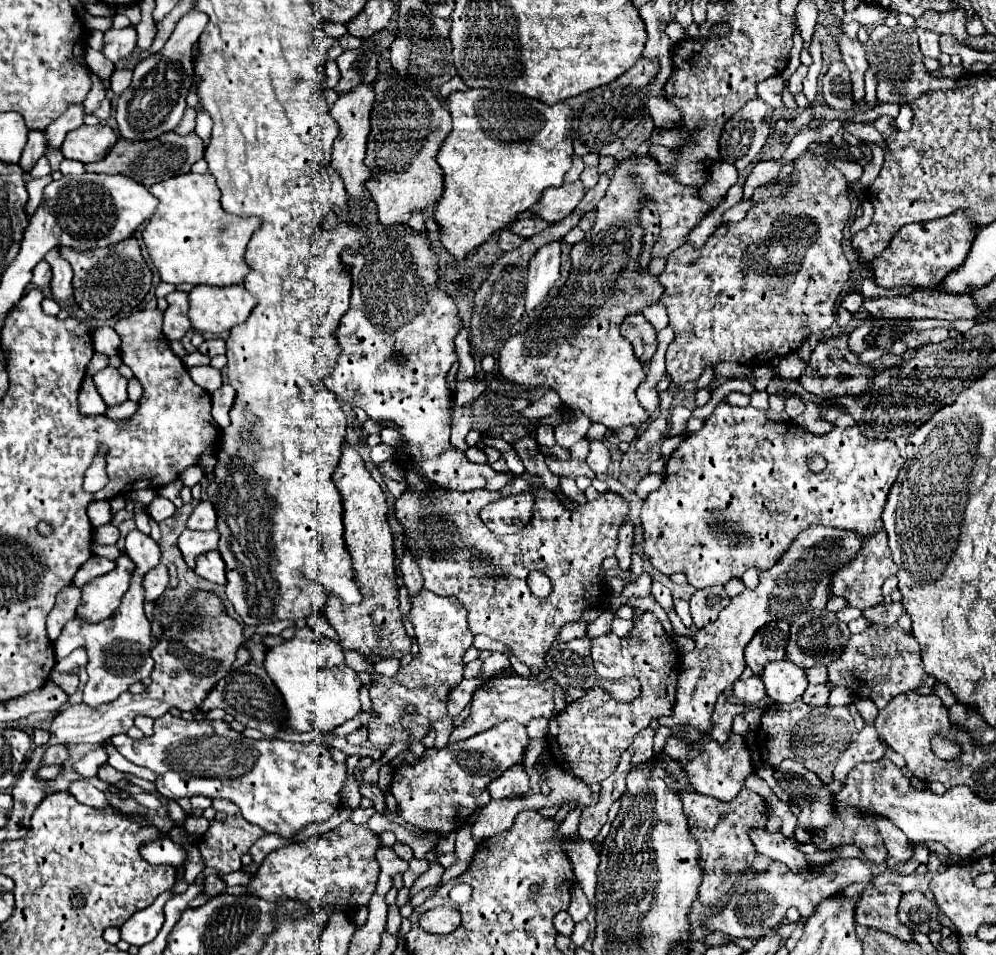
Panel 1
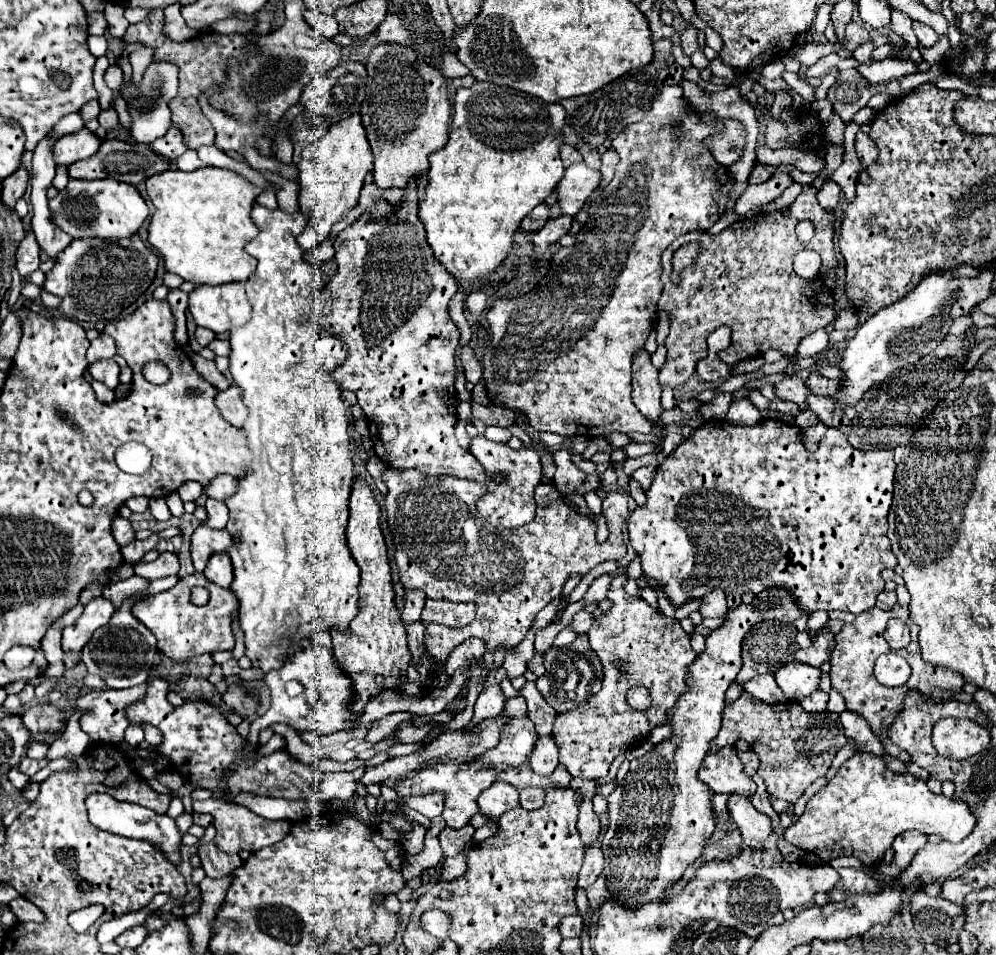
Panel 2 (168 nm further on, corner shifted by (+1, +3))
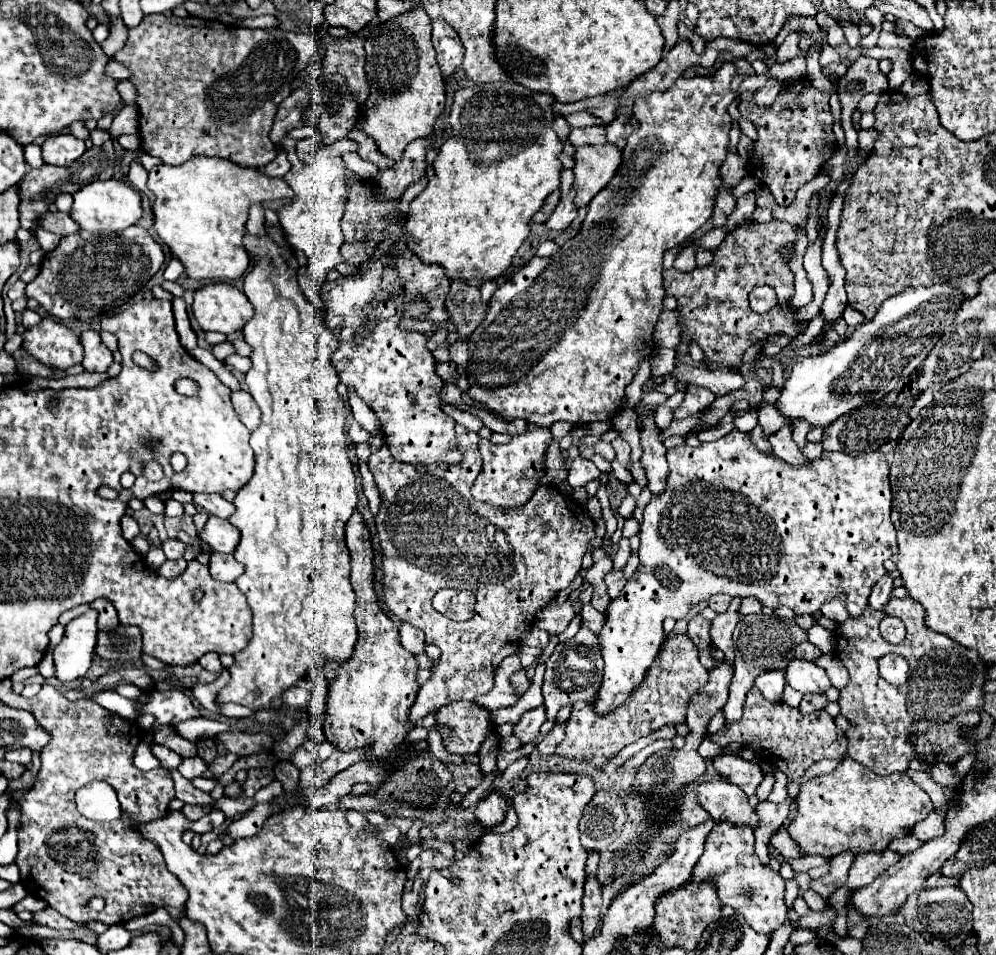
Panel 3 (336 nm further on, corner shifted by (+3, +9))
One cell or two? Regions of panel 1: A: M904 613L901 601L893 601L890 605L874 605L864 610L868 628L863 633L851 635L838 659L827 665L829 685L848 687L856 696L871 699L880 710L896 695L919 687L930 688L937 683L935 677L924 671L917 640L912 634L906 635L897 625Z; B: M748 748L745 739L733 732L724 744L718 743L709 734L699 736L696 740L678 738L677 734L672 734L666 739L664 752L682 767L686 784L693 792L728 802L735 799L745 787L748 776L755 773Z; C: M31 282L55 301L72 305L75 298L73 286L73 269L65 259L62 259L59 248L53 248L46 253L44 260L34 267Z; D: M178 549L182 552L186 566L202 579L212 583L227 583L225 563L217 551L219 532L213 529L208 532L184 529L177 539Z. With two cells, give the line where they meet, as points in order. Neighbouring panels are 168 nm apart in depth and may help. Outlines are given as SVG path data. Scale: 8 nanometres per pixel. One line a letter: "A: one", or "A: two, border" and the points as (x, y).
A: two, border (869, 623), (883, 627), (896, 624)
B: one
C: two, border (42, 260), (48, 264), (52, 272), (49, 291)
D: two, border (216, 550), (202, 552), (194, 560), (193, 568)

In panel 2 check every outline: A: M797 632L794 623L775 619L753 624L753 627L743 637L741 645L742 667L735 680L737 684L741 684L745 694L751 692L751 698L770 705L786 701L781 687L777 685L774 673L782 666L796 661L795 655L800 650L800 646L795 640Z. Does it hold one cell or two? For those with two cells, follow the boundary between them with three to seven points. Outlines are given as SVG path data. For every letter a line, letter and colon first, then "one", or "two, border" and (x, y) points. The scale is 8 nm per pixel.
A: two, border (773, 674), (760, 673), (749, 679), (743, 686)

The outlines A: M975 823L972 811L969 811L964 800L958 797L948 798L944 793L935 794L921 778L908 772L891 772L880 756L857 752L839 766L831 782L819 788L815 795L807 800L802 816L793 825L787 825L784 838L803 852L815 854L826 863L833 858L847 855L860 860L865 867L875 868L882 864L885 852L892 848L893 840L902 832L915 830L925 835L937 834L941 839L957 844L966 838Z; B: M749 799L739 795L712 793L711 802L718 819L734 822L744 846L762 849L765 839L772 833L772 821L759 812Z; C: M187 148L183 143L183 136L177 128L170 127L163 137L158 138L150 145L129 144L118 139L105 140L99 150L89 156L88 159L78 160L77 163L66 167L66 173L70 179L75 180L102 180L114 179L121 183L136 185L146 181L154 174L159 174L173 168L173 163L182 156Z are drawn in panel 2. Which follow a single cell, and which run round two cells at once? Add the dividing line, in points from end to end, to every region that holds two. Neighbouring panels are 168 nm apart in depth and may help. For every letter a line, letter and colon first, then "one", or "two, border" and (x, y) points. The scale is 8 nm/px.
A: one
B: two, border (729, 795), (725, 802), (725, 811), (730, 820)
C: two, border (150, 145), (149, 148), (151, 150), (172, 164)

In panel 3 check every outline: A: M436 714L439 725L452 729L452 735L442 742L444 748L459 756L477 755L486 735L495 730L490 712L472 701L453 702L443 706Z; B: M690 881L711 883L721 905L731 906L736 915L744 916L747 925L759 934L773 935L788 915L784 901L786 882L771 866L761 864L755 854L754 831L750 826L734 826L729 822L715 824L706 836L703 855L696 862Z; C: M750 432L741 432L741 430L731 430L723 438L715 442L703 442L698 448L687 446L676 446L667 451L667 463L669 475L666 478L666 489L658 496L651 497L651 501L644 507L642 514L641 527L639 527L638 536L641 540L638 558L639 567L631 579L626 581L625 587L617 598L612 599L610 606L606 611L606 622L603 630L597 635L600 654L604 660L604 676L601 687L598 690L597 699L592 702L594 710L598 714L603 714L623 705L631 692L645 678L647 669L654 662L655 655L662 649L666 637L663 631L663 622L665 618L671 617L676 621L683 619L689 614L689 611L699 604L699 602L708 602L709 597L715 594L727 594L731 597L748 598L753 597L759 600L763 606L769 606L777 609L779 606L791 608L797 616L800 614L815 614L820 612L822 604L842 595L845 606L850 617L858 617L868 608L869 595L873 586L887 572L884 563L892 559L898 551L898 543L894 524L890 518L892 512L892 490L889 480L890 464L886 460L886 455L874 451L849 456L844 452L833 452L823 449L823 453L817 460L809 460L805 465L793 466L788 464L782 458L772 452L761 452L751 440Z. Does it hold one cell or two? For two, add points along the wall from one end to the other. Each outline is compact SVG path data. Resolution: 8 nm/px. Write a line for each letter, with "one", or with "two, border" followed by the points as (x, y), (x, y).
A: one
B: one
C: one

